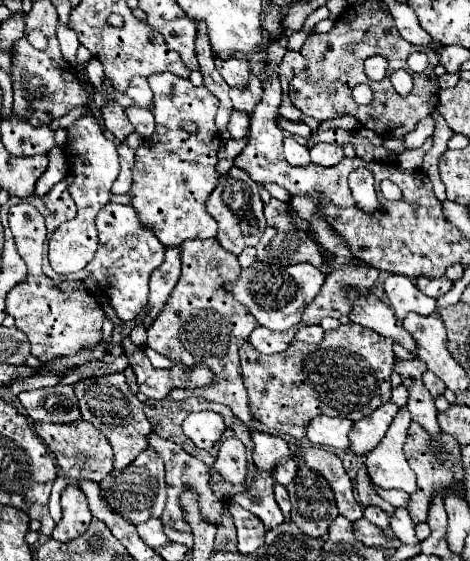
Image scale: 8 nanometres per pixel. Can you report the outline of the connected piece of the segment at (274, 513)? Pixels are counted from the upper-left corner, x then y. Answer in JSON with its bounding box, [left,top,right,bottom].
[232,471,284,529]

